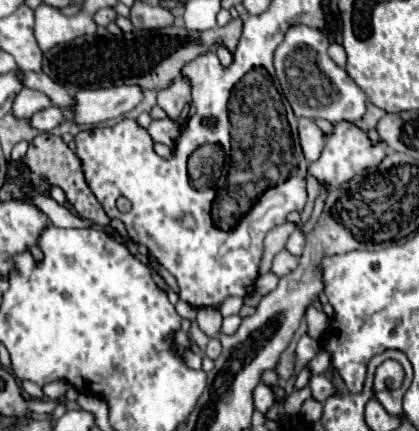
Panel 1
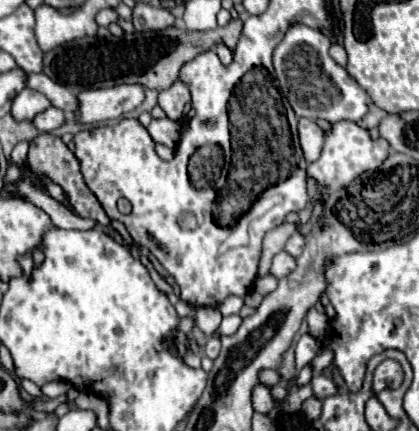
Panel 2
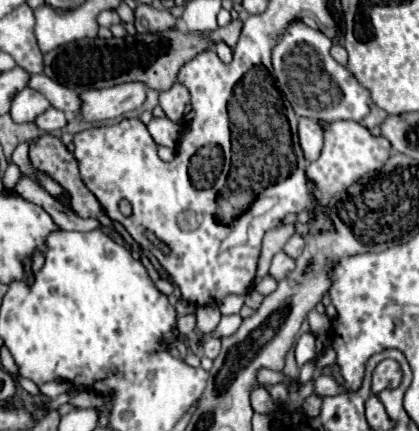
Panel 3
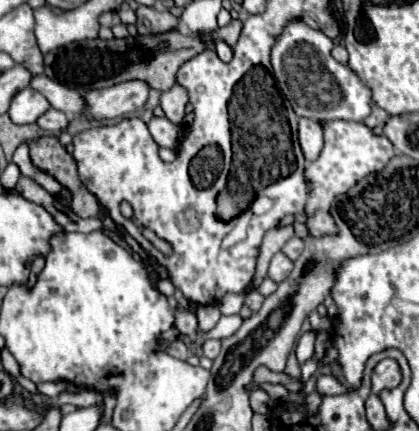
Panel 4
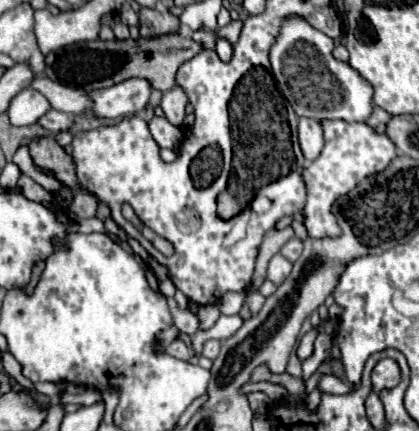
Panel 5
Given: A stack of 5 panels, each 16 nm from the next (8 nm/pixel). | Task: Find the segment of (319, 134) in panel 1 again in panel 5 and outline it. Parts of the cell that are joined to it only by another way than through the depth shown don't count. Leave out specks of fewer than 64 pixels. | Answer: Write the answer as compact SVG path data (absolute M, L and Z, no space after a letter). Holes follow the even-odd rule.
M300 118L298 140L300 140L300 148L304 152L304 158L306 160L316 160L316 156L320 154L320 148L324 146L324 138L322 138L322 132L320 132L320 122L312 120L312 118Z

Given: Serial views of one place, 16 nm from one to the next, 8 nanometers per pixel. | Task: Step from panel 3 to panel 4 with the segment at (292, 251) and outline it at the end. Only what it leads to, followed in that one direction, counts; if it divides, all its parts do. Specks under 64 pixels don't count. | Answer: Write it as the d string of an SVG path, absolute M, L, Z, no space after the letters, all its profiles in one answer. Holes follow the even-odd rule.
M294 236L294 238L290 238L290 240L284 244L282 254L284 254L284 256L288 256L290 260L296 260L296 258L300 256L302 248L304 248L304 242L302 242L298 236Z

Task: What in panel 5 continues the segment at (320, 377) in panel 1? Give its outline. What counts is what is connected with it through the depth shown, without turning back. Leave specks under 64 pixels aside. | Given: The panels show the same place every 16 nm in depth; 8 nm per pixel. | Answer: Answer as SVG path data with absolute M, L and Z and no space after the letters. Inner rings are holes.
M322 376L318 388L320 388L320 392L328 392L328 394L348 394L348 392L352 392L356 386L352 386L352 384L348 384L348 382L342 382L342 380L336 378L336 376Z

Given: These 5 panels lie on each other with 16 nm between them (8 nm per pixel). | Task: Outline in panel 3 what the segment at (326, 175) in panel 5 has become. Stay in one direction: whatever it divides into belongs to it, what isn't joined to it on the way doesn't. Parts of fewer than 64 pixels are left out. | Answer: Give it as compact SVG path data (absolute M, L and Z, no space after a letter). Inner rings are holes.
M328 122L324 128L324 148L318 160L310 162L306 168L306 178L312 182L314 190L308 200L310 210L310 232L322 234L334 230L332 220L326 214L326 208L336 192L346 192L356 180L368 172L380 170L392 156L392 146L384 136L372 136L372 132L358 122Z

